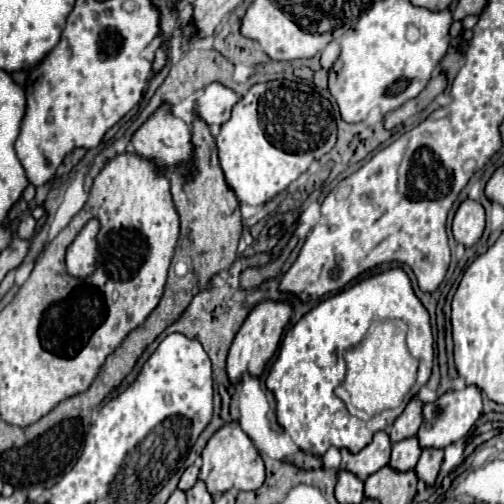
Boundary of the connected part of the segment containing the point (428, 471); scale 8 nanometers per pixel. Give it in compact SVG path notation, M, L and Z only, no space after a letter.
M424 449L420 455L420 461L416 465L418 479L424 479L426 485L432 485L440 471L442 457L444 457L444 449Z

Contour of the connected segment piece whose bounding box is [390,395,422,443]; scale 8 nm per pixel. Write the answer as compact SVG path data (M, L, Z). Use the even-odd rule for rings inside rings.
M412 397L412 401L406 405L404 413L394 421L394 427L390 431L392 443L402 441L406 437L414 437L422 425L422 401L420 397Z

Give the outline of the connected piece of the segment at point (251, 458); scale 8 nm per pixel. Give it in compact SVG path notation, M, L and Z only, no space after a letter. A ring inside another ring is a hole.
M230 421L224 427L220 427L206 443L202 451L202 469L200 469L200 479L206 483L210 495L220 495L228 489L238 489L238 491L256 491L264 479L264 461L258 453L258 449L252 445L250 437L240 429L238 421Z

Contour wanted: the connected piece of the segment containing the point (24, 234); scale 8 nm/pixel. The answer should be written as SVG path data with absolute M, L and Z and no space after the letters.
M26 215L26 217L20 221L20 225L18 225L18 229L16 229L16 235L22 237L22 239L30 239L32 233L34 233L34 227L36 227L36 219L34 219L32 215Z

